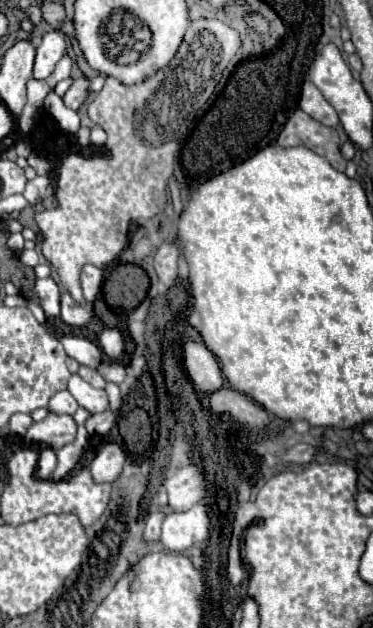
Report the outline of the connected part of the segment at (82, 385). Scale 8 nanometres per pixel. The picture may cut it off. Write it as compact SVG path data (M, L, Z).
M78 374L70 376L68 392L76 398L78 406L86 408L90 414L104 412L108 408L108 396L104 388L94 388L86 380L82 380Z

